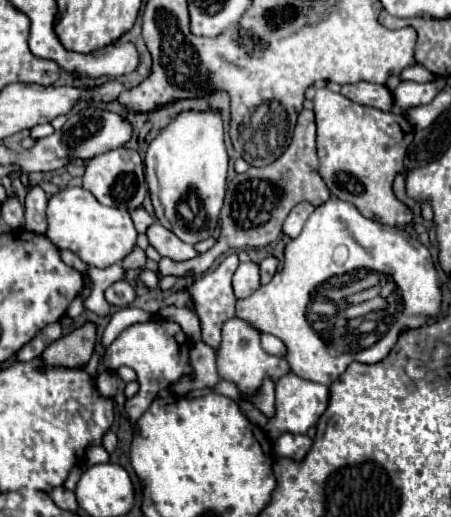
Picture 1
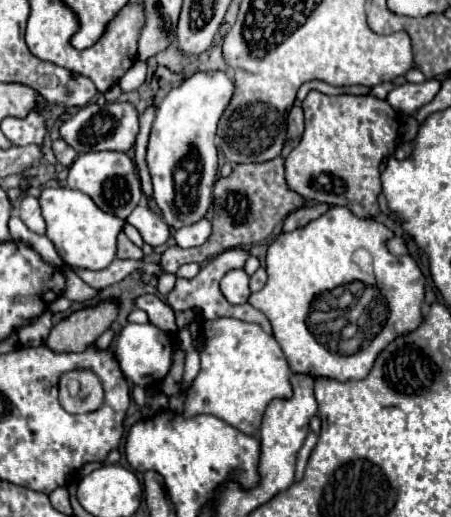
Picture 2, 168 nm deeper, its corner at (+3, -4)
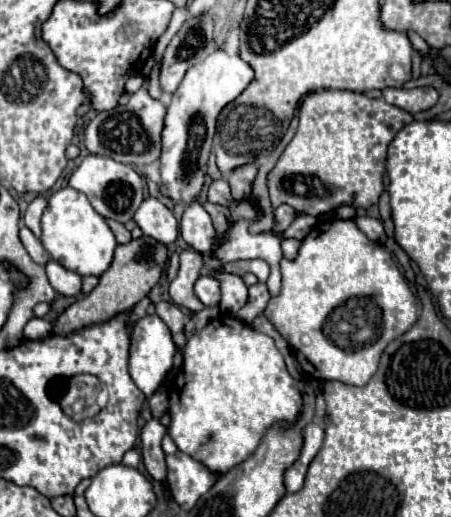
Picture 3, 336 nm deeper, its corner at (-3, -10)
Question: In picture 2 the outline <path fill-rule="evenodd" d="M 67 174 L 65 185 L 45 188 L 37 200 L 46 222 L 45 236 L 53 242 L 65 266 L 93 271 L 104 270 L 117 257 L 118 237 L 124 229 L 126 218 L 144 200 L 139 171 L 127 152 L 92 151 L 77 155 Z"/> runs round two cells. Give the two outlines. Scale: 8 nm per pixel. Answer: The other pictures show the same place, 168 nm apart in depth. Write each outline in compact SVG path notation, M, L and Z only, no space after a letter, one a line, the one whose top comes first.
M92 151L77 155L67 174L67 188L88 194L104 212L114 214L121 220L126 220L144 200L139 171L127 152Z
M64 184L45 188L41 193L37 202L46 222L45 236L53 242L65 266L93 271L110 266L117 257L118 237L126 221L104 212L88 194L67 188Z

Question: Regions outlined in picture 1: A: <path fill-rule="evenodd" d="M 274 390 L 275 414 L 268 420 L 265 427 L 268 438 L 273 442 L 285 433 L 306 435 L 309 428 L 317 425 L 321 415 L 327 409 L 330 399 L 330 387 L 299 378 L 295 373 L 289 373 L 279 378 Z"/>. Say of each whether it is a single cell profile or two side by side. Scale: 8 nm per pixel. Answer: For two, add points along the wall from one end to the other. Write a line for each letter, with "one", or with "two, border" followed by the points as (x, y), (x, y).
A: one

